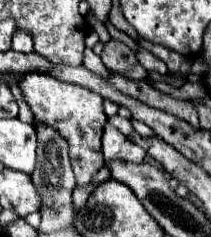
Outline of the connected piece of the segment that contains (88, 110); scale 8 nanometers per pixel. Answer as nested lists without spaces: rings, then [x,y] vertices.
[[[37,72],[27,74],[19,82],[19,88],[23,90],[23,96],[35,114],[35,122],[47,122],[61,136],[67,138],[71,166],[73,166],[73,172],[77,178],[77,186],[87,186],[91,182],[91,176],[103,166],[101,134],[103,134],[103,126],[107,122],[107,114],[103,110],[103,98],[77,84],[59,82],[53,76],[37,74]]]

